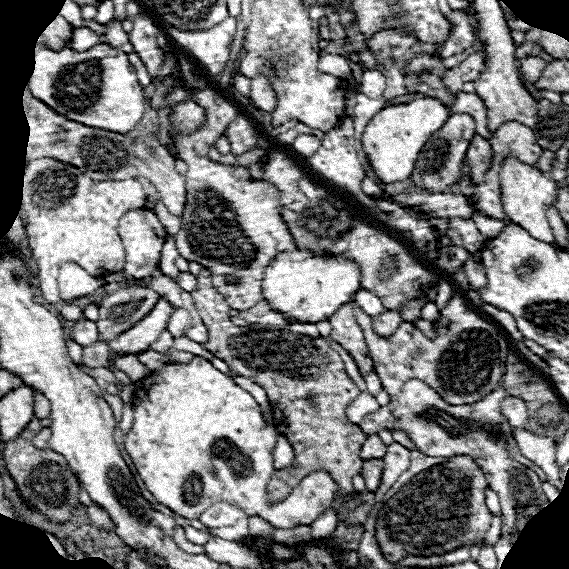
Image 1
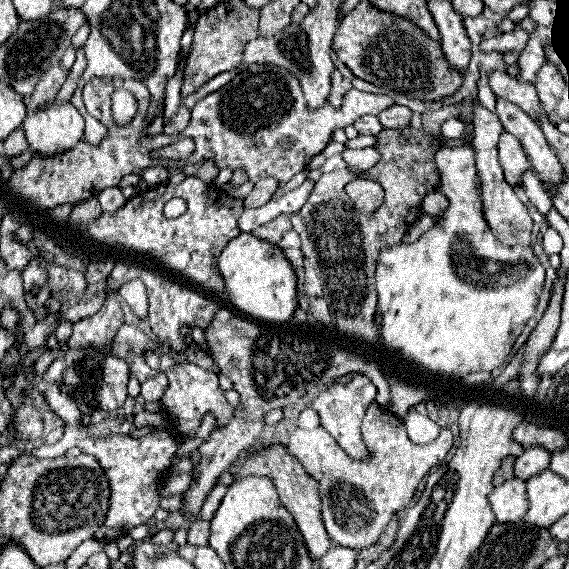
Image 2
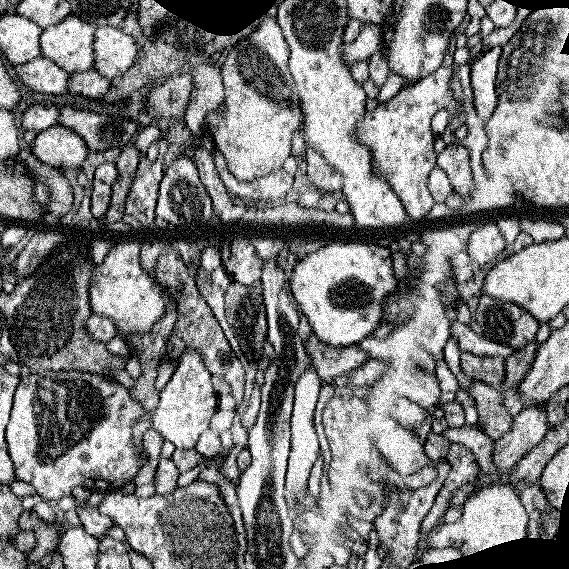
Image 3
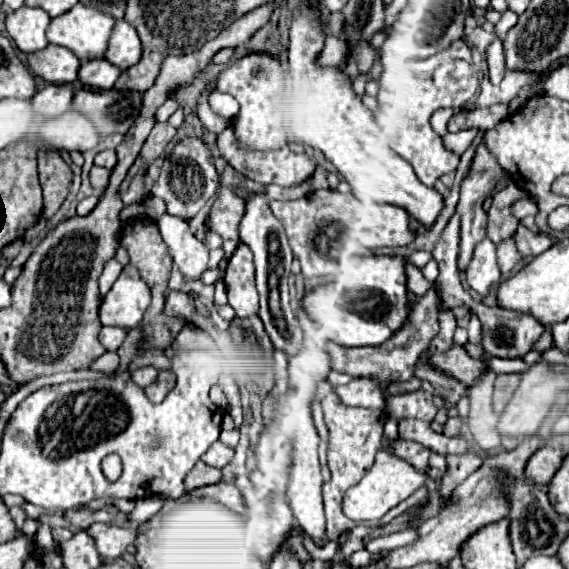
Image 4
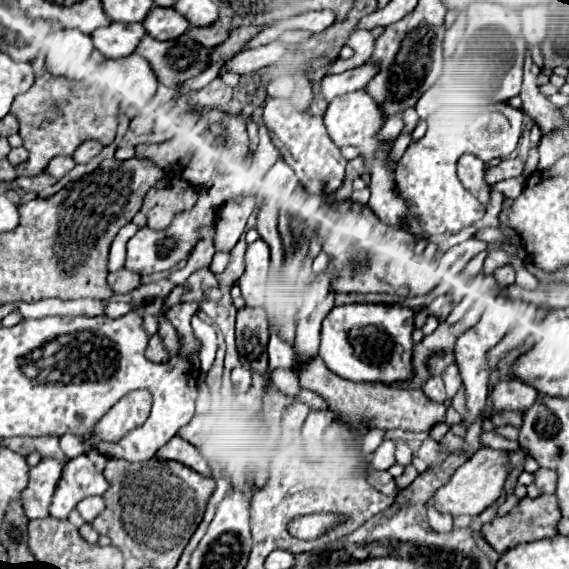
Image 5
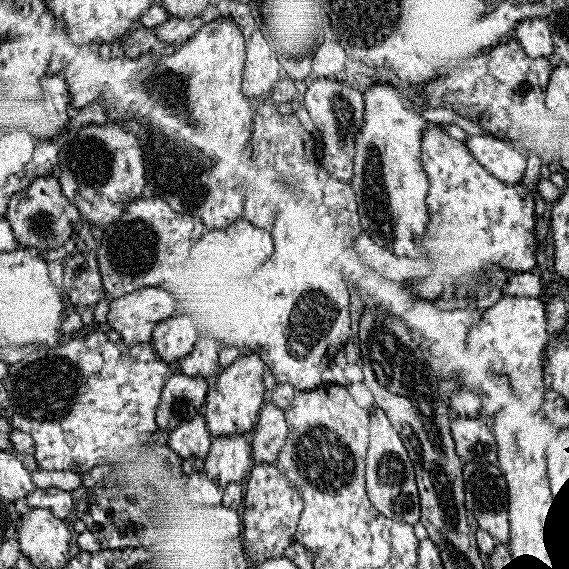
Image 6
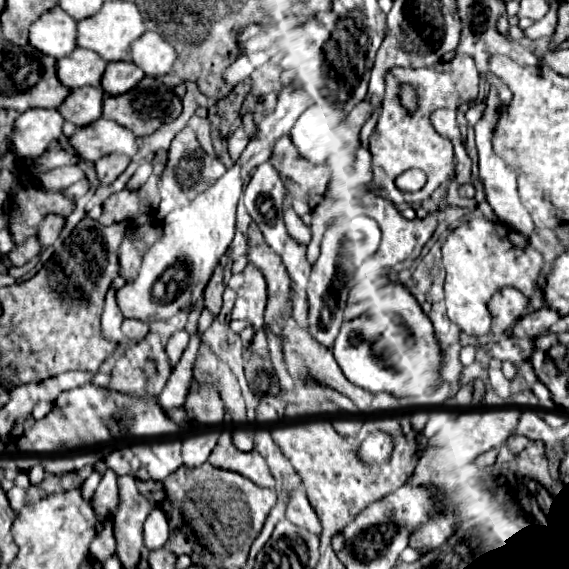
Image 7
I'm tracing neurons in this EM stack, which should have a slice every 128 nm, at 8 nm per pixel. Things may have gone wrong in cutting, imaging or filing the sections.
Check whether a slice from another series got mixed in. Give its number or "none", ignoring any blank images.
6

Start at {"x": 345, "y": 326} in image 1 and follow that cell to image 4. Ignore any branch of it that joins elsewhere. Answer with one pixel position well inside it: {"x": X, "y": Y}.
{"x": 396, "y": 361}

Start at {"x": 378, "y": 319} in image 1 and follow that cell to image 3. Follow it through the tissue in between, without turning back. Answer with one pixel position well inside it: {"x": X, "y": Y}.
{"x": 195, "y": 325}

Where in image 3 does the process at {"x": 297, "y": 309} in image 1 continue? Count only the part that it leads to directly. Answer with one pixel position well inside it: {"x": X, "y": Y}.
{"x": 342, "y": 291}

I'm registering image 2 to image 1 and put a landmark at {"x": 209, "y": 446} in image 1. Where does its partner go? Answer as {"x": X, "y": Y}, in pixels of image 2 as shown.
{"x": 464, "y": 281}

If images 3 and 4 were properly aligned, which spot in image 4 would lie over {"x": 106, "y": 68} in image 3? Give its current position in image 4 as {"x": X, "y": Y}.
{"x": 107, "y": 58}

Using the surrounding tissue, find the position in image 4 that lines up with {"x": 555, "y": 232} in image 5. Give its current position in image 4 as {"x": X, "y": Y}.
{"x": 543, "y": 159}

